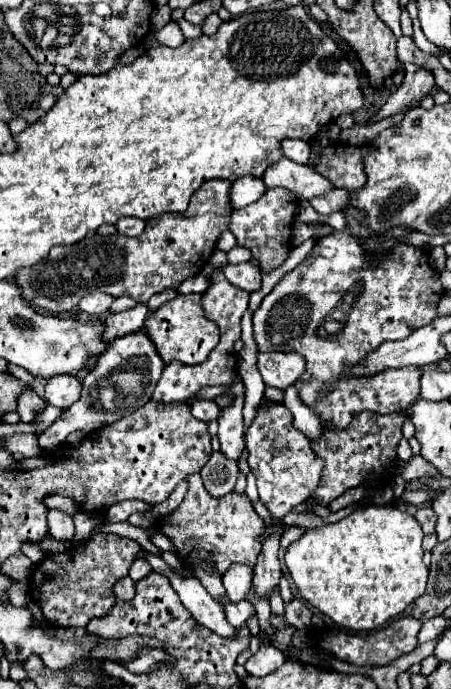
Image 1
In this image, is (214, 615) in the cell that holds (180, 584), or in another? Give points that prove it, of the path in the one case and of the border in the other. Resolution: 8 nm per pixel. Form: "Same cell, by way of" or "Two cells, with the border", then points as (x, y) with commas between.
Same cell, by way of (202, 596)

